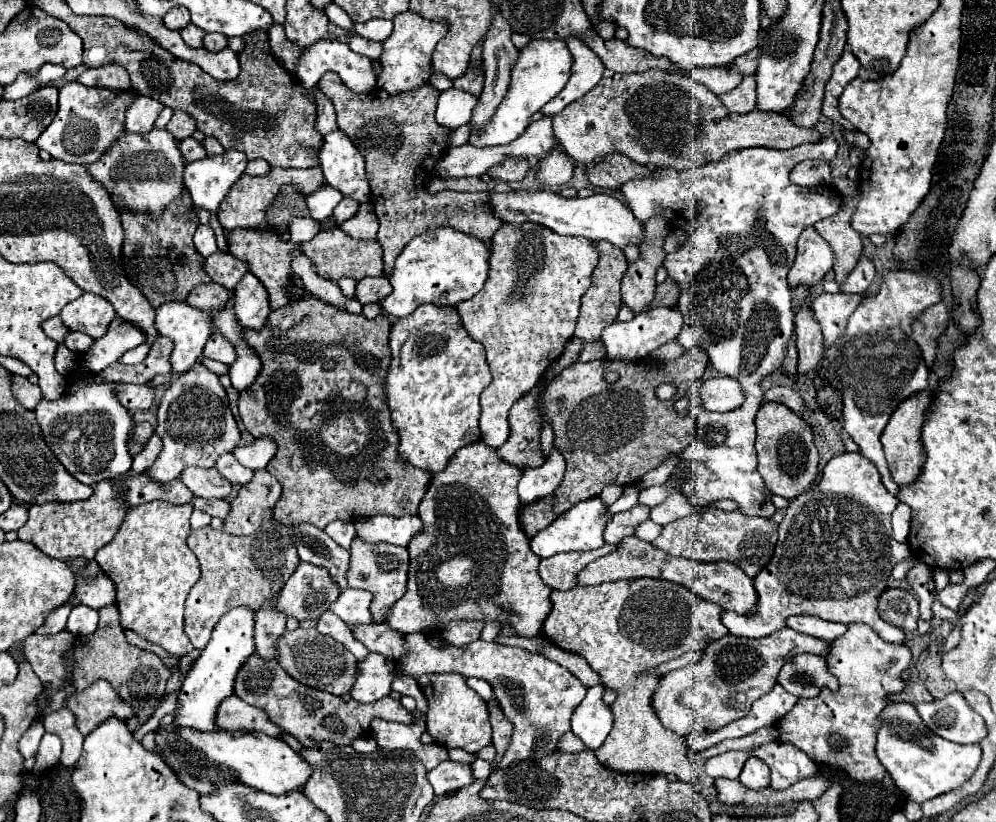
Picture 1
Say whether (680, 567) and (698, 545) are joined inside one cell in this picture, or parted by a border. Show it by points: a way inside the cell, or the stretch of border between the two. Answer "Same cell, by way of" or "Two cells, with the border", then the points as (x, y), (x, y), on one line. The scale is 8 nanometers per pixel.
Two cells, with the border (651, 543), (656, 549), (663, 550), (664, 553), (671, 554), (672, 557), (688, 558), (700, 563), (733, 562), (733, 564), (742, 568), (745, 574)

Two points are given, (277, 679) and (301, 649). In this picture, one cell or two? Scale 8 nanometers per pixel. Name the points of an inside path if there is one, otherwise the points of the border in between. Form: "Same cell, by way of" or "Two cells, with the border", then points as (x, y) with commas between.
Two cells, with the border (278, 661), (281, 668), (297, 682), (301, 682), (301, 684), (309, 686), (309, 688), (330, 692), (335, 695)

